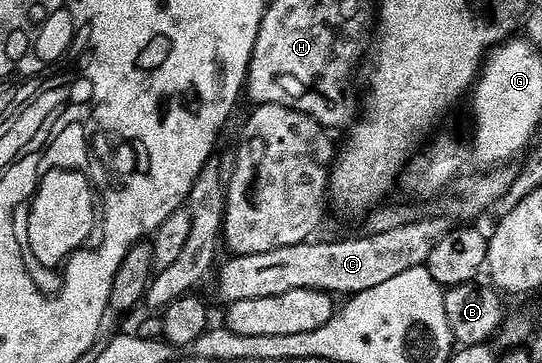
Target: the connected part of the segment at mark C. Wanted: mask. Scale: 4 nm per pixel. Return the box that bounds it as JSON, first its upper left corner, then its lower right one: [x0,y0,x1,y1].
[216,216,450,304]

